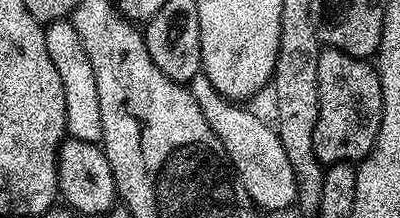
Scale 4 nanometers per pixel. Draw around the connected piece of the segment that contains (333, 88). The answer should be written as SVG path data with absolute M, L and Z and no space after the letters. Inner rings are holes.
M321 49L318 56L318 92L320 93L320 115L314 130L314 152L320 163L330 167L339 162L356 164L367 158L376 143L384 111L379 69L371 61L355 58L341 50Z

